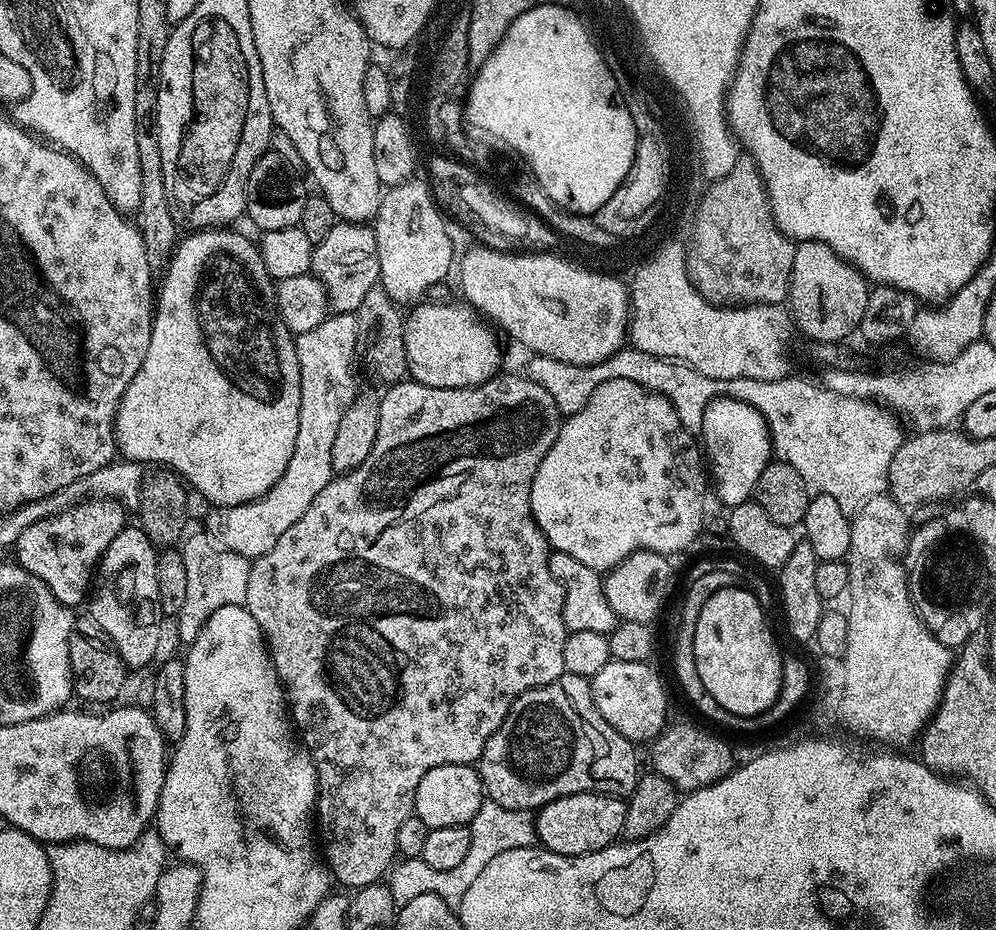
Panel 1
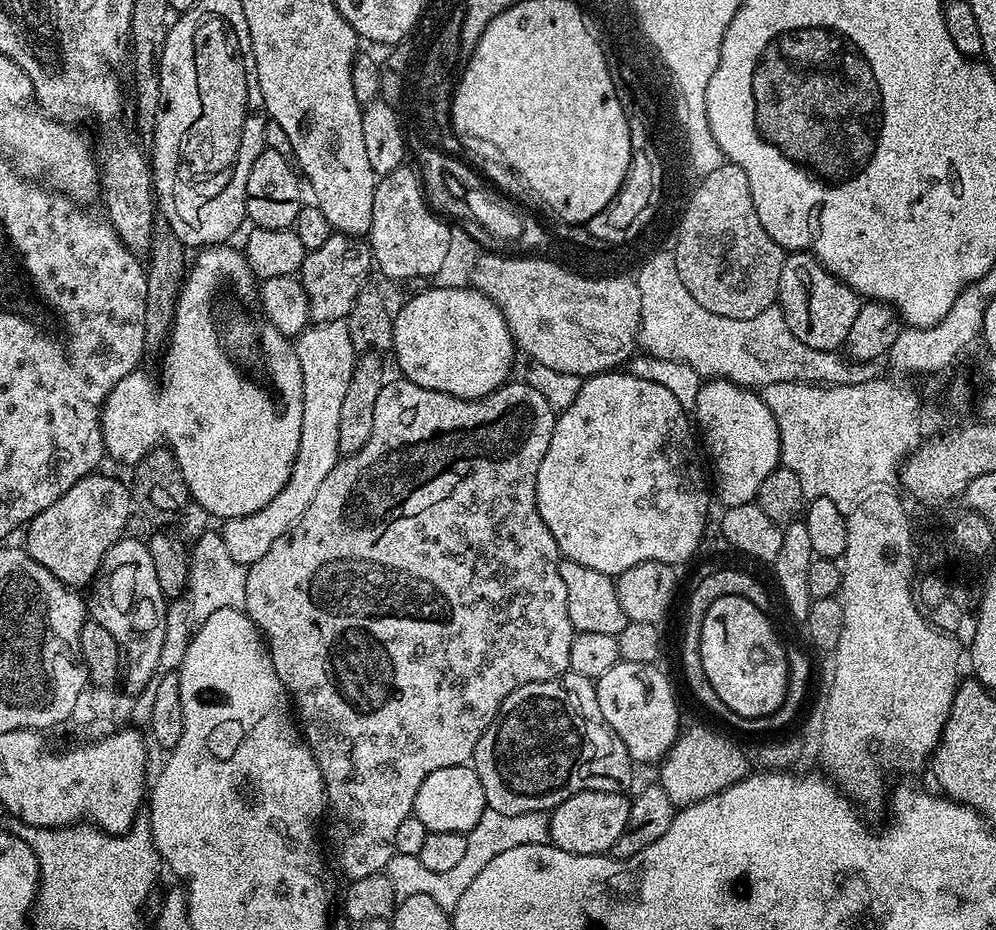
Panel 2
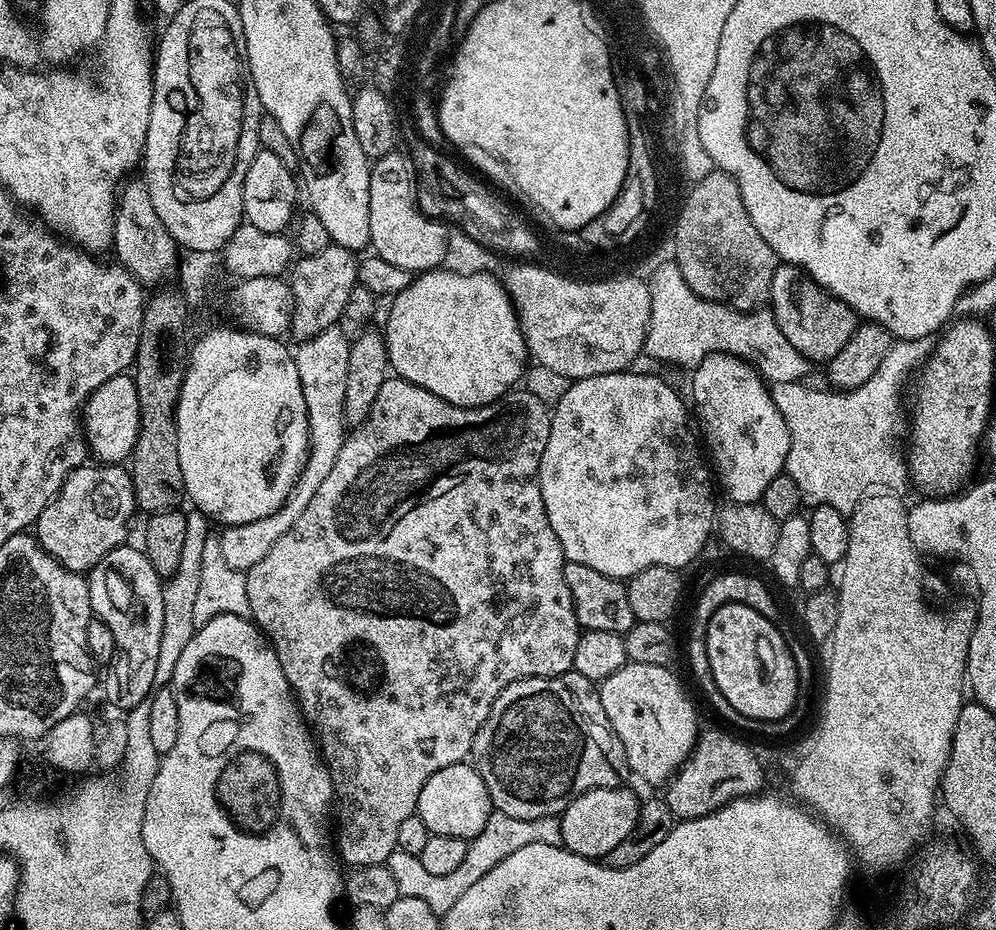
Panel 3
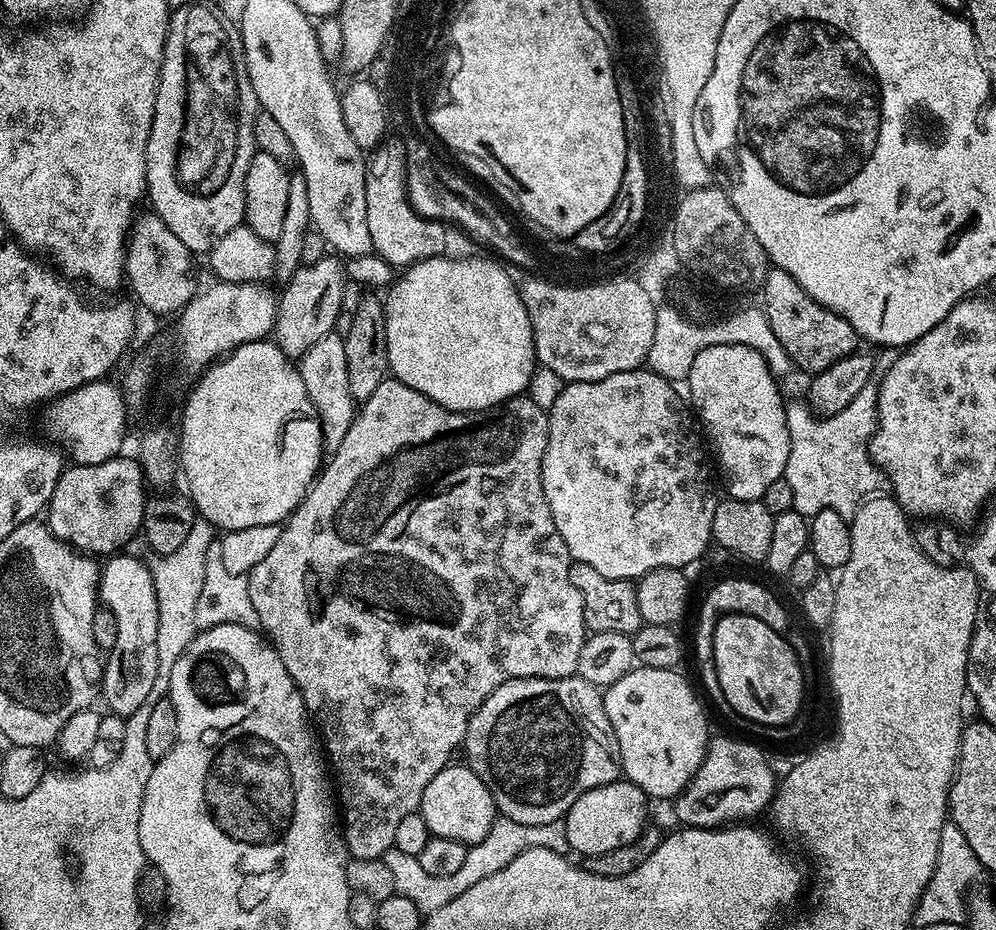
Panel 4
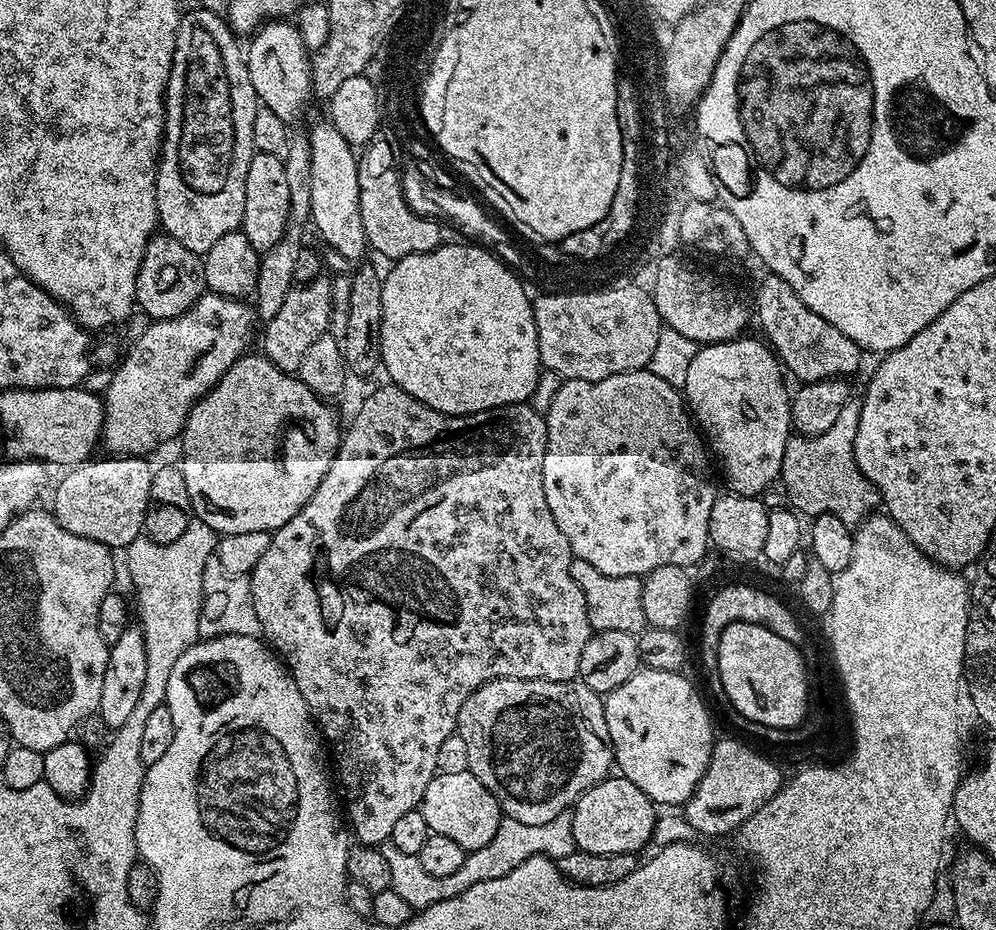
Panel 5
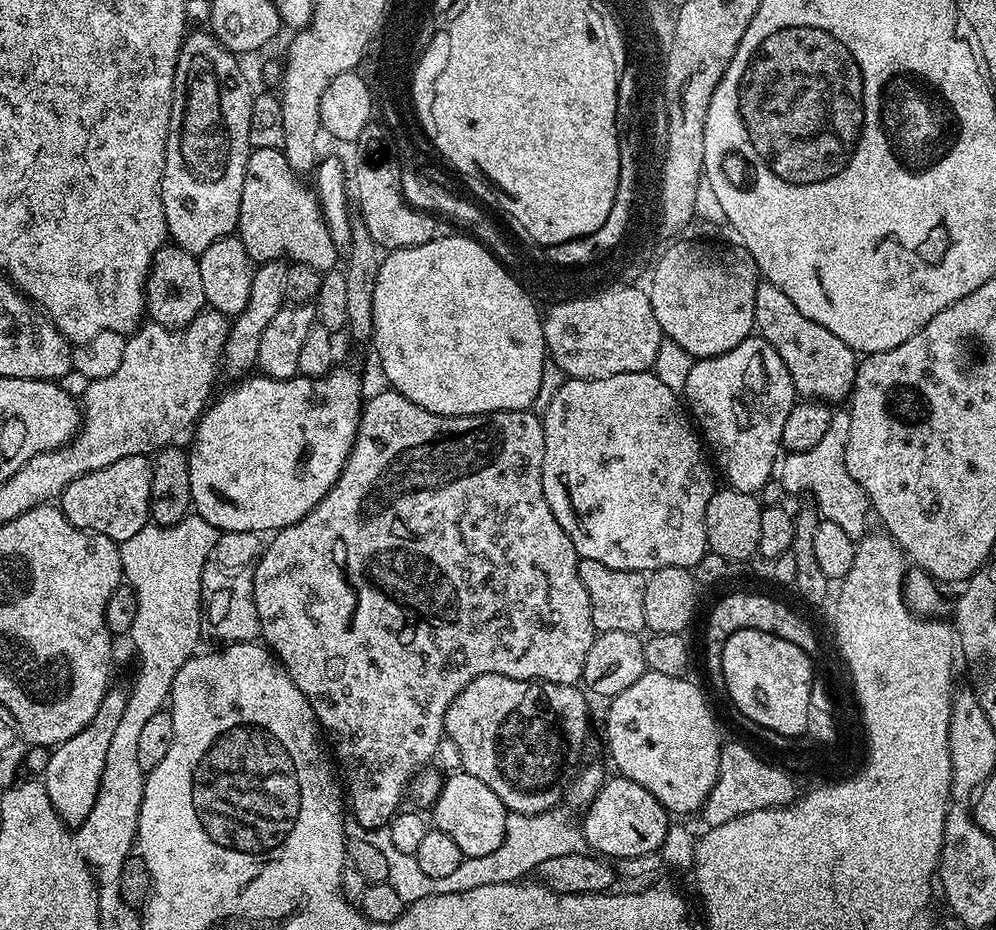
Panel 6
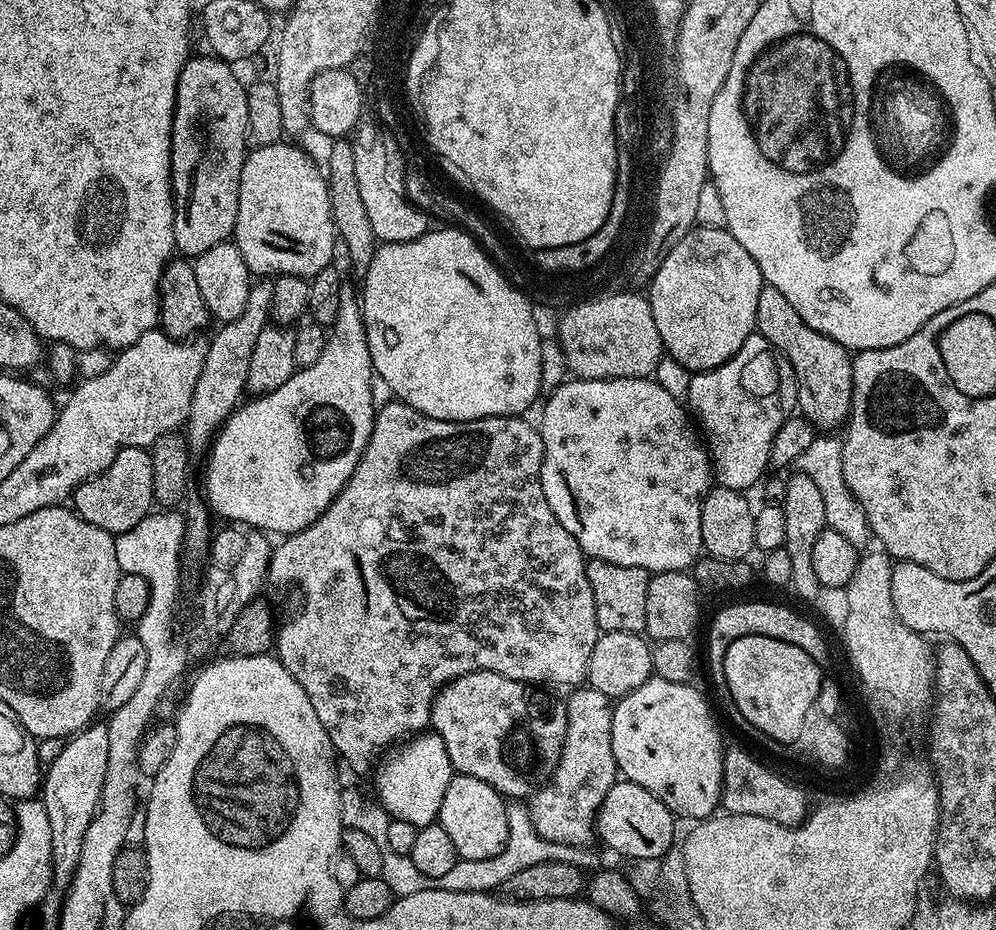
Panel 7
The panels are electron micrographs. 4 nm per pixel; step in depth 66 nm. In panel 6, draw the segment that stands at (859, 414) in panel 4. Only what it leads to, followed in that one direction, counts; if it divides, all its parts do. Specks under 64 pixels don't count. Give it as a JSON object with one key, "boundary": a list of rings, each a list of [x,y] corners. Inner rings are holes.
{"boundary":[[[837,411],[833,415],[829,429],[823,435],[818,446],[801,452],[789,452],[779,461],[778,479],[790,494],[809,492],[811,503],[823,519],[836,523],[850,538],[859,541],[869,531],[870,505],[866,490],[850,478],[850,470],[846,470],[846,442],[850,438],[851,411]]]}

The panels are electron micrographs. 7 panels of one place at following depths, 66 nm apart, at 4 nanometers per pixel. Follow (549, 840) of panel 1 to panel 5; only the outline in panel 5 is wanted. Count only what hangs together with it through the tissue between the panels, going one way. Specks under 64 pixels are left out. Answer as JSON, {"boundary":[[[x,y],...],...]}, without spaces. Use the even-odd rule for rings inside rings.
{"boundary":[[[612,774],[599,780],[594,787],[588,788],[576,799],[570,811],[574,826],[574,842],[581,852],[640,854],[648,843],[653,843],[658,815],[657,805],[625,776]]]}

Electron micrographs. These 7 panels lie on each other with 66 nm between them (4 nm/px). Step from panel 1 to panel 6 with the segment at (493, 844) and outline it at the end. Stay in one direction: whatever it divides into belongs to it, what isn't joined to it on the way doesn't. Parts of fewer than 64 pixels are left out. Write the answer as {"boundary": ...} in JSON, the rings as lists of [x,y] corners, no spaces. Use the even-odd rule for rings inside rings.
{"boundary":[[[561,810],[543,812],[540,816],[527,816],[517,812],[509,812],[506,818],[506,838],[498,850],[491,854],[482,854],[482,858],[465,856],[464,861],[446,878],[430,878],[430,874],[422,874],[415,856],[401,854],[390,842],[382,844],[382,855],[386,858],[388,871],[387,884],[394,886],[398,898],[402,898],[405,906],[418,902],[422,898],[430,898],[434,894],[458,894],[466,890],[475,890],[477,886],[494,886],[495,884],[515,884],[523,881],[527,874],[535,873],[537,866],[546,862],[546,858],[559,858],[565,854],[589,854],[590,849],[584,829],[576,824]]]}

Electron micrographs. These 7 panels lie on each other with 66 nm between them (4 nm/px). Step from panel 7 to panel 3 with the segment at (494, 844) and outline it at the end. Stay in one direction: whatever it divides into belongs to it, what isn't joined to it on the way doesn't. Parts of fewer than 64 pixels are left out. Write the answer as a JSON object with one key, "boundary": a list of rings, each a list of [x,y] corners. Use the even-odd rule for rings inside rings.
{"boundary":[[[468,762],[451,764],[430,774],[416,803],[416,815],[422,818],[422,822],[426,822],[429,834],[446,834],[467,841],[475,840],[478,834],[482,834],[486,818],[490,818],[492,811],[492,799],[486,790],[486,782],[482,782],[475,767]]]}

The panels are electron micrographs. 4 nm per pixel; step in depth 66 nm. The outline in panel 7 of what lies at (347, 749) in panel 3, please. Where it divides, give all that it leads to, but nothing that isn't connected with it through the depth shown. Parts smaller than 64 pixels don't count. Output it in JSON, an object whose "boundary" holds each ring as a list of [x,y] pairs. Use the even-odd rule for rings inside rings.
{"boundary":[[[381,403],[377,407],[374,426],[370,434],[370,442],[366,446],[366,450],[362,454],[362,458],[358,462],[354,474],[348,479],[342,491],[334,498],[334,502],[330,502],[327,510],[310,526],[306,526],[301,532],[285,535],[281,539],[284,541],[280,545],[277,543],[273,547],[272,557],[268,563],[267,583],[269,585],[273,584],[276,588],[288,588],[291,586],[292,580],[296,580],[296,592],[300,595],[300,605],[297,606],[296,613],[293,616],[286,617],[284,625],[281,628],[279,625],[275,629],[274,655],[277,660],[283,662],[286,670],[290,670],[290,674],[294,674],[294,682],[298,682],[298,686],[302,686],[302,690],[306,690],[306,694],[310,698],[310,706],[314,706],[314,714],[318,714],[318,722],[322,722],[326,734],[330,734],[330,742],[336,747],[337,757],[343,763],[345,760],[356,772],[364,772],[368,767],[370,767],[369,769],[373,767],[372,759],[376,756],[376,748],[385,747],[384,749],[387,749],[397,742],[403,741],[405,738],[411,738],[423,733],[426,728],[426,710],[431,709],[437,692],[444,685],[452,680],[457,680],[460,676],[465,676],[471,672],[493,672],[494,674],[502,674],[511,680],[522,680],[525,682],[549,680],[552,684],[572,684],[568,686],[583,685],[588,679],[588,663],[590,662],[590,653],[594,650],[594,642],[602,634],[598,626],[598,618],[594,614],[594,590],[590,590],[590,582],[586,579],[586,557],[584,551],[578,546],[578,542],[570,534],[570,530],[566,530],[566,526],[562,526],[562,522],[558,522],[558,518],[554,518],[554,510],[550,510],[550,506],[546,502],[546,494],[542,490],[539,474],[542,470],[542,462],[544,461],[544,447],[542,446],[539,427],[533,421],[531,424],[530,421],[524,420],[528,418],[525,418],[523,415],[491,416],[490,418],[478,418],[470,422],[454,422],[453,420],[430,418],[426,414],[414,410],[408,404],[391,403]]]}

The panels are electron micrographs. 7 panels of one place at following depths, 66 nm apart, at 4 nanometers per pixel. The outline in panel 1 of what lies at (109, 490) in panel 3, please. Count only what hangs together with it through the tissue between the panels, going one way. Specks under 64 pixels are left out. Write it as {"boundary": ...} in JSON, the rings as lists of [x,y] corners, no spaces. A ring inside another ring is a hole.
{"boundary":[[[93,498],[83,504],[73,504],[65,512],[22,530],[14,545],[15,563],[46,582],[58,602],[69,606],[77,606],[83,600],[85,603],[100,559],[126,526],[124,515],[126,509],[119,500]]]}

